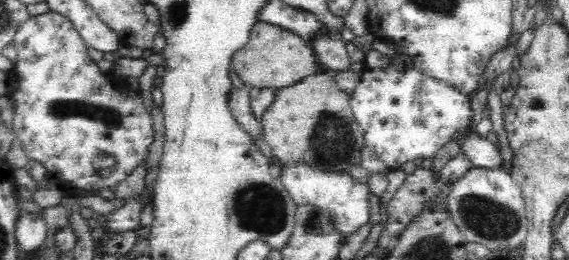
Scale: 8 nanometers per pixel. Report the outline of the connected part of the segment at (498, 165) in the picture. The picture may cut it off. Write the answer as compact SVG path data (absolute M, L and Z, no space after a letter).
M475 132L464 143L462 152L468 154L468 158L472 160L475 168L505 171L504 159L502 159L502 153L499 149L490 143L488 139L480 138Z

